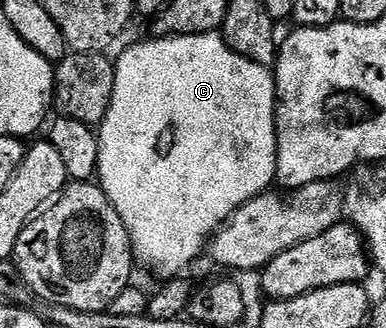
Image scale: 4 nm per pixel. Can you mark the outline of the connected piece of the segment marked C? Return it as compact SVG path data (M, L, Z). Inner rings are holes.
M213 33L210 35L173 35L171 37L152 37L149 38L149 43L136 43L133 47L128 47L120 55L120 60L115 60L114 66L116 68L116 76L114 77L114 93L112 94L112 100L110 101L110 109L106 113L103 123L98 128L98 138L100 144L98 145L98 165L96 166L96 175L98 176L98 186L106 193L106 197L110 201L110 205L118 213L118 217L126 225L128 230L128 236L132 242L132 254L135 262L140 263L144 267L149 267L156 275L161 275L161 280L167 281L173 277L179 276L196 258L200 255L200 250L205 250L206 244L211 240L212 236L216 234L216 231L220 226L230 218L233 213L243 203L249 203L250 200L256 198L258 195L265 194L269 190L268 186L273 186L276 177L276 80L273 72L269 68L252 63L248 59L242 58L240 55L236 55L229 49L228 44L224 42L223 38L219 34Z

